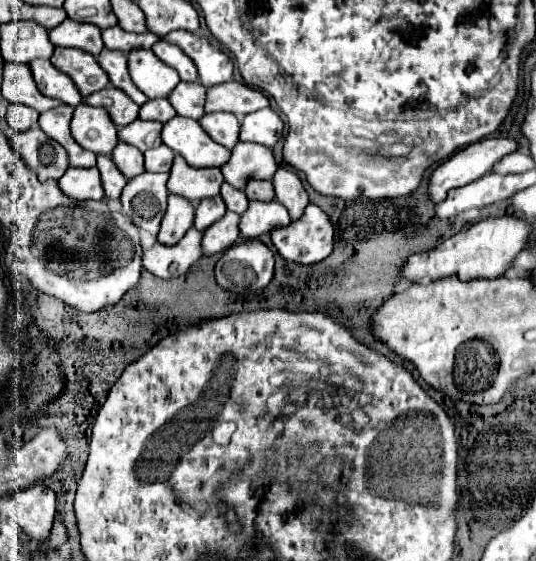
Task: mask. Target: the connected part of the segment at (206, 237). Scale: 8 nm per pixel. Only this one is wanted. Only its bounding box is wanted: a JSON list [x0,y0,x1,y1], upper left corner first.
[203,211,241,255]

